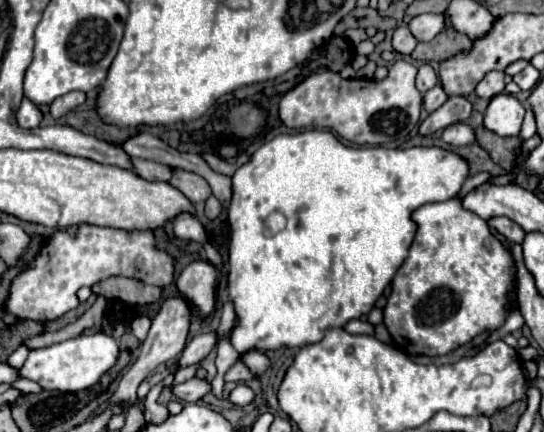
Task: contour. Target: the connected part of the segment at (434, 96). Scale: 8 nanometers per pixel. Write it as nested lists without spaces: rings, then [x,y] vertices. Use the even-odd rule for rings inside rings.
[[[436,85],[434,89],[430,89],[430,91],[426,91],[426,93],[424,93],[422,107],[424,107],[428,113],[432,113],[432,111],[436,111],[436,109],[446,101],[446,99],[448,99],[448,97],[446,97],[444,89],[442,89],[440,85]]]

